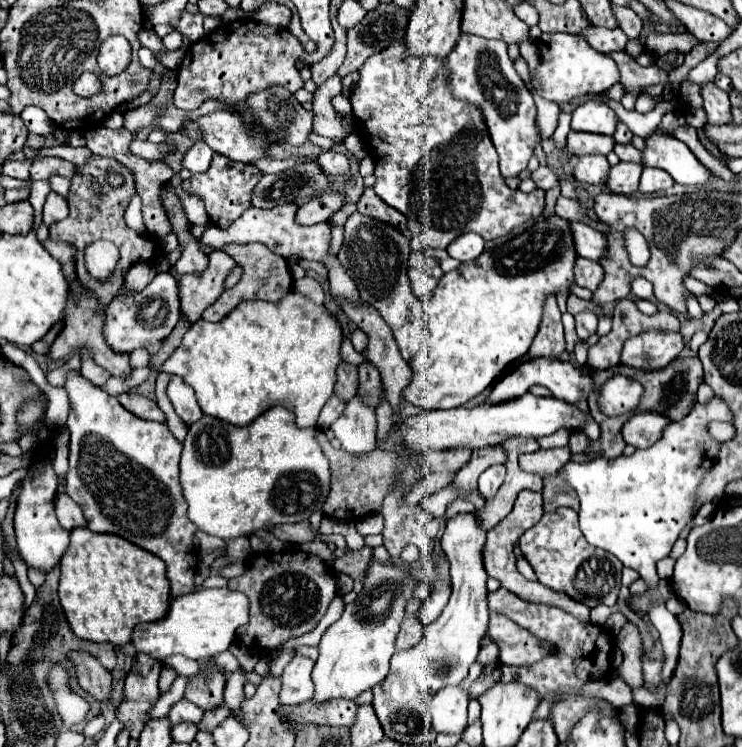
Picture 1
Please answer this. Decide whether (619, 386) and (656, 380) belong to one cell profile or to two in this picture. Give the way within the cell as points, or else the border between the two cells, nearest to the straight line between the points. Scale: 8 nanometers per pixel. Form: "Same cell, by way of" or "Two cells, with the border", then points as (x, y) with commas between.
Two cells, with the border (598, 394), (603, 383), (615, 375), (624, 375), (637, 380), (644, 387), (643, 398), (639, 403), (637, 411)

